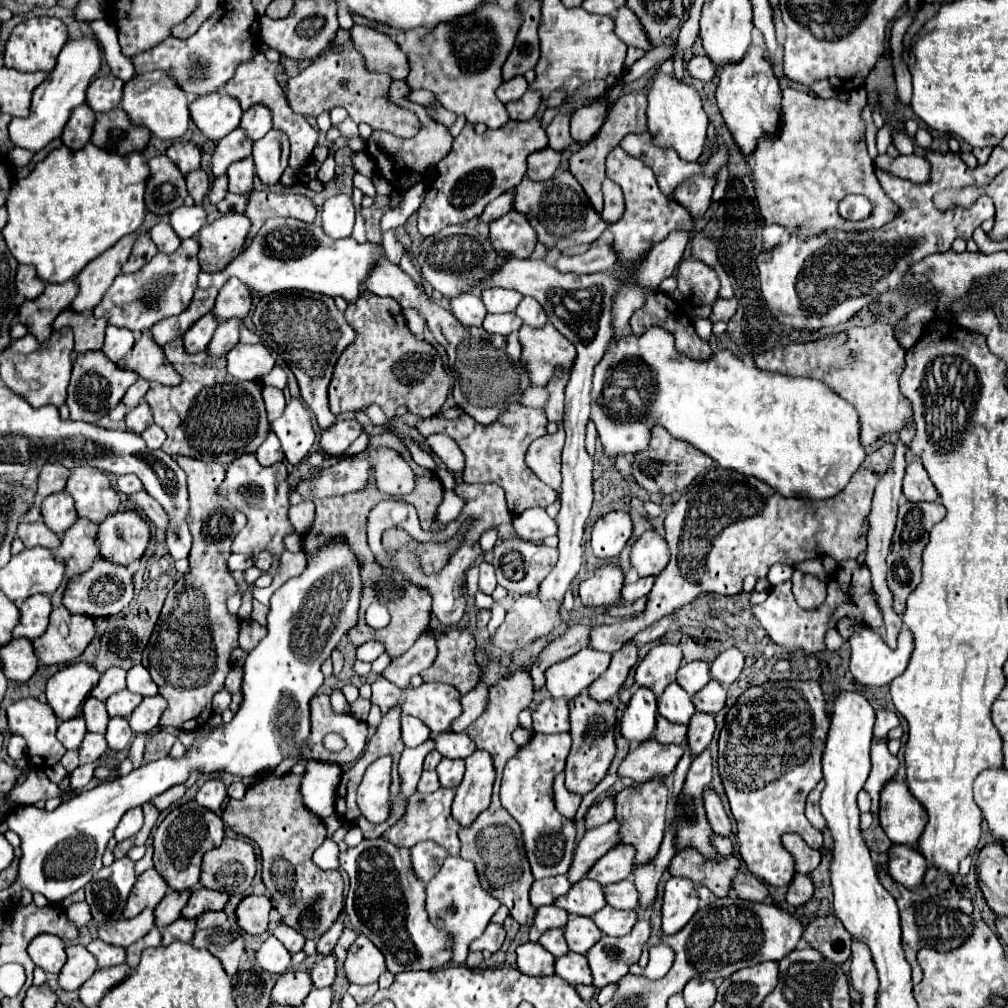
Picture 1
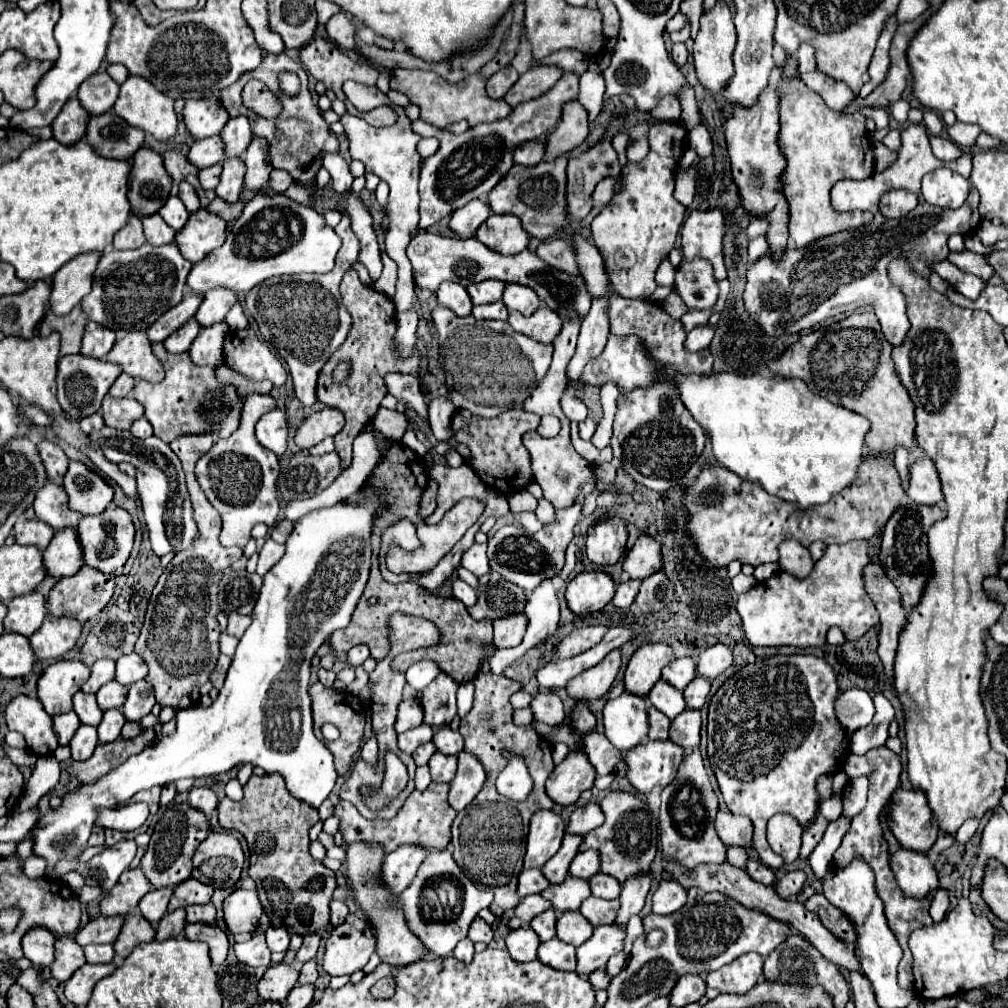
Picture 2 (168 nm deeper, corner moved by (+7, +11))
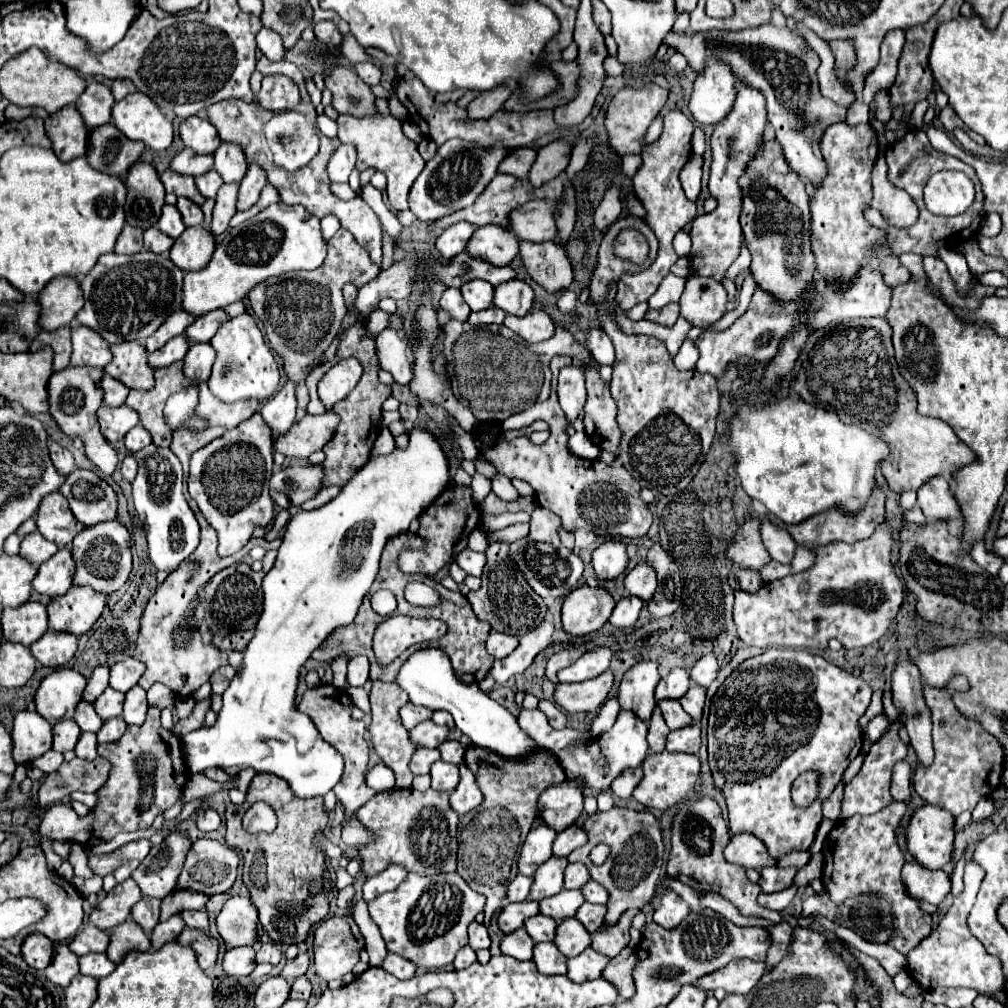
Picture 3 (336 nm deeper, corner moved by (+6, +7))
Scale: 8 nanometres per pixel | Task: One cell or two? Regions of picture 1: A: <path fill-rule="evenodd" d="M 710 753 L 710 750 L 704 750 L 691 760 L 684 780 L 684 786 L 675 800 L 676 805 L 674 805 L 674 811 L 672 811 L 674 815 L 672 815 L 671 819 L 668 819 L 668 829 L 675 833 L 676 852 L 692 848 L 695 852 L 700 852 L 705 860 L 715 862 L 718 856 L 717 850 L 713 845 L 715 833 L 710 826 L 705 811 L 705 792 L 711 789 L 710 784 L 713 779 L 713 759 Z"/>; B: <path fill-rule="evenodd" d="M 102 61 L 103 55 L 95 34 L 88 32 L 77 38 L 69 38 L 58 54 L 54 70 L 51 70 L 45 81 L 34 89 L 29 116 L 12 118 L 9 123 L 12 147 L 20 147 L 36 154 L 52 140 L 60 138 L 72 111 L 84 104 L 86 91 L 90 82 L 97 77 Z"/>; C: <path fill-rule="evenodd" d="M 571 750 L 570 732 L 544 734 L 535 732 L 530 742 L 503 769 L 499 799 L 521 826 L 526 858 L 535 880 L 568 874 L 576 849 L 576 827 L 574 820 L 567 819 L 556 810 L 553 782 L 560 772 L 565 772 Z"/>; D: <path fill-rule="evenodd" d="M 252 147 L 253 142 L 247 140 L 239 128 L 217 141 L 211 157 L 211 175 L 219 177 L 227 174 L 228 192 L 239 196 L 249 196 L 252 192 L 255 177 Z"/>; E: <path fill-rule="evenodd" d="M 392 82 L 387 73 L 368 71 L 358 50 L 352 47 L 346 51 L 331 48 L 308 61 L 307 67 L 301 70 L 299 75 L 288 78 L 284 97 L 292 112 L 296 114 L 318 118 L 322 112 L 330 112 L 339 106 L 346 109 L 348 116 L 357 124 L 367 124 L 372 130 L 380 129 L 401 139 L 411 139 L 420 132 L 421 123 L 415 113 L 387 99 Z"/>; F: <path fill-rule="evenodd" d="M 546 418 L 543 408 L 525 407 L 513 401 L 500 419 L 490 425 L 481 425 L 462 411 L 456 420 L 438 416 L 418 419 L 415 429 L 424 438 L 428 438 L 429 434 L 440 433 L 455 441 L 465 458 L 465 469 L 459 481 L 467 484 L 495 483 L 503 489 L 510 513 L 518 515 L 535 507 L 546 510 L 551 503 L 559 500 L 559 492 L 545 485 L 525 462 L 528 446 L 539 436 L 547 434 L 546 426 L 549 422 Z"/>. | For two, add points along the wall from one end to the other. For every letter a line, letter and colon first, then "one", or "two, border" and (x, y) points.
A: one
B: one
C: one
D: two, border (250, 156), (236, 160), (226, 170), (227, 173)
E: one
F: one

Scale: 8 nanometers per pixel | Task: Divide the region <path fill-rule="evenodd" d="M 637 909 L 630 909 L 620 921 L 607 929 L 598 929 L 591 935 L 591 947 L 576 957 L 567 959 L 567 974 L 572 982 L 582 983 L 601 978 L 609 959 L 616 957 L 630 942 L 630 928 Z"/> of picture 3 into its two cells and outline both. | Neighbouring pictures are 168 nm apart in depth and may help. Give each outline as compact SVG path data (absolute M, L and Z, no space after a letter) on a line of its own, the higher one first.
M630 909L621 916L620 921L607 929L598 929L591 935L591 947L596 952L612 959L630 942L630 928L637 909Z
M589 947L578 956L567 959L567 974L565 975L569 980L577 983L601 978L602 971L608 965L608 962L608 957Z

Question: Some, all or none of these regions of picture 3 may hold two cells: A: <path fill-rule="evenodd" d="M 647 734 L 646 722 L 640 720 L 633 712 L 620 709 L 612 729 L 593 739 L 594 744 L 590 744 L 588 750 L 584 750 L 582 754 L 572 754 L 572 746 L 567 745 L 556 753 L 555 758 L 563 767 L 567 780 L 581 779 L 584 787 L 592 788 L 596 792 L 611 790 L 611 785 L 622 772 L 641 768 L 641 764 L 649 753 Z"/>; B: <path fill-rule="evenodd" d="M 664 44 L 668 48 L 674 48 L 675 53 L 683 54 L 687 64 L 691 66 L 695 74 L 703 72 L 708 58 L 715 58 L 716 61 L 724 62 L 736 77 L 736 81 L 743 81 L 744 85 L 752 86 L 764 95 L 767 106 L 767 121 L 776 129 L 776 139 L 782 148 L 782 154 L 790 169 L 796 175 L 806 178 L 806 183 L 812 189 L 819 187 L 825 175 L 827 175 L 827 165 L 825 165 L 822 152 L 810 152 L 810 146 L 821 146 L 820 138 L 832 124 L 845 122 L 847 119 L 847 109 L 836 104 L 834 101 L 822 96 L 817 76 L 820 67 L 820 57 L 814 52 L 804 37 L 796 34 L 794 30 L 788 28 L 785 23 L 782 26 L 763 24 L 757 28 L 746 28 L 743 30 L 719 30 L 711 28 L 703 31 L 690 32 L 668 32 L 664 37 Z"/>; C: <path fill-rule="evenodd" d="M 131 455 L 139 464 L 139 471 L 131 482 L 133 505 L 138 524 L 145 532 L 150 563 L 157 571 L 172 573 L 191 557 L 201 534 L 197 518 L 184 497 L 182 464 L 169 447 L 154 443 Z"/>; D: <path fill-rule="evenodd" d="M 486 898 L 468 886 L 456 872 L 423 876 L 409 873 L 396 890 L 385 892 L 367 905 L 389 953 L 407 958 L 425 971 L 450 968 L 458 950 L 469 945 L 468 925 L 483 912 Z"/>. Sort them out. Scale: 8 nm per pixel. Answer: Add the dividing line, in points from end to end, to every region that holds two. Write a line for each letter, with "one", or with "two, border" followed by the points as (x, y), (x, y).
A: one
B: one
C: one
D: one

